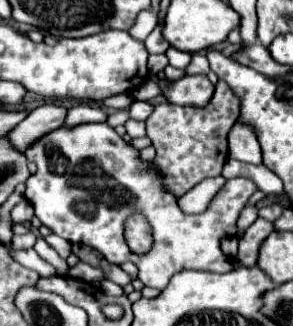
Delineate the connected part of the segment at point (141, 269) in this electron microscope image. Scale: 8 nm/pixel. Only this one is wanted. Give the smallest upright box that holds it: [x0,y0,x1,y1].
[26,123,256,289]

